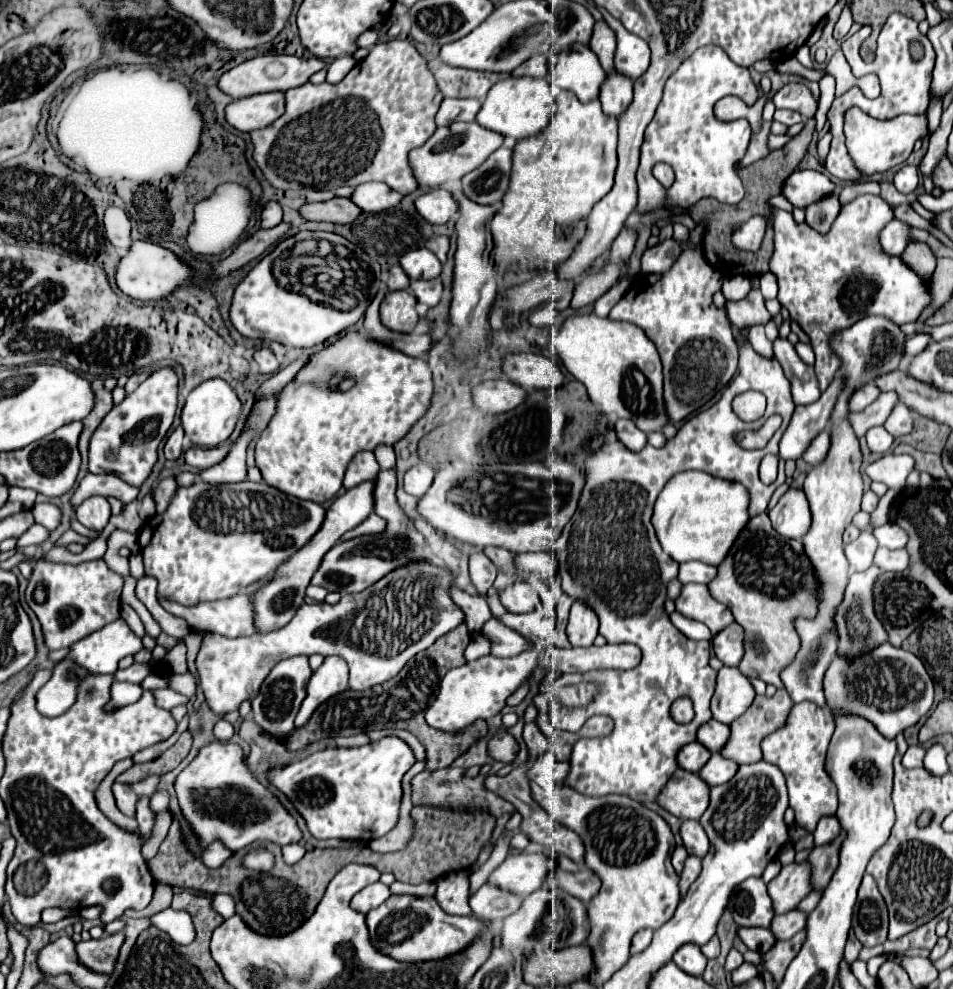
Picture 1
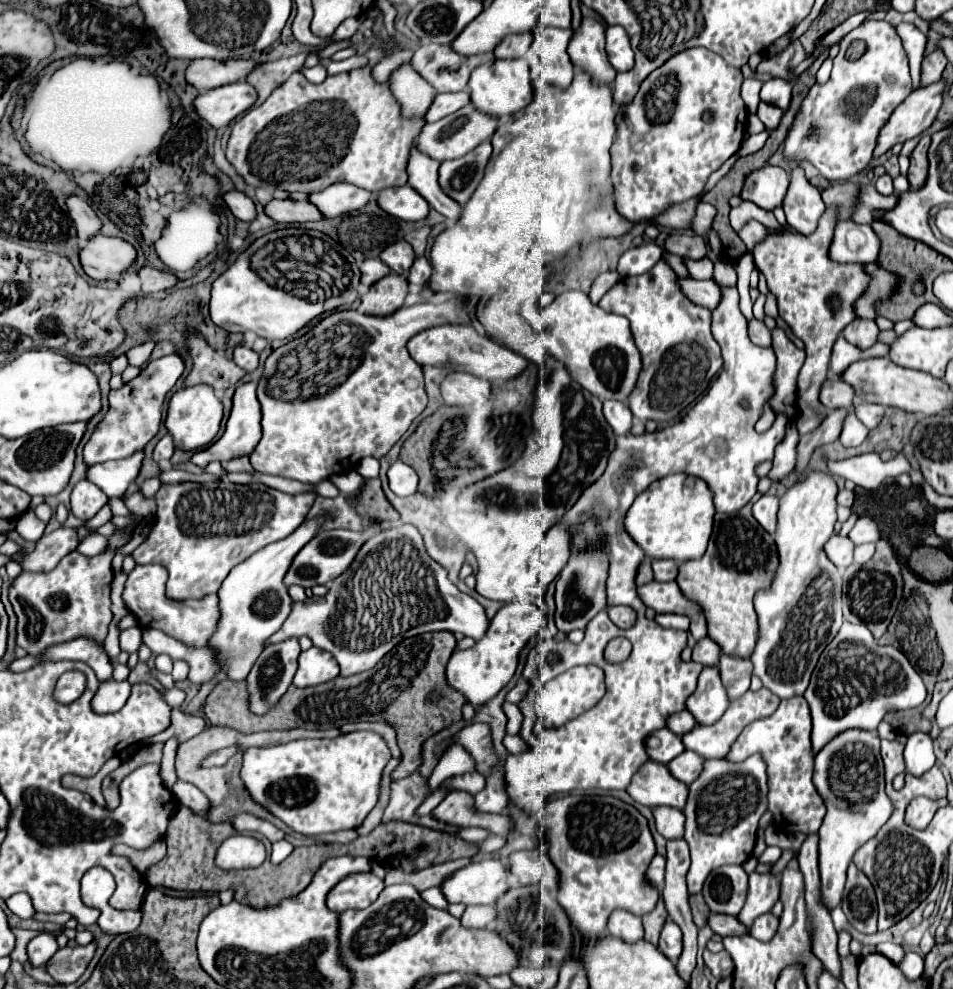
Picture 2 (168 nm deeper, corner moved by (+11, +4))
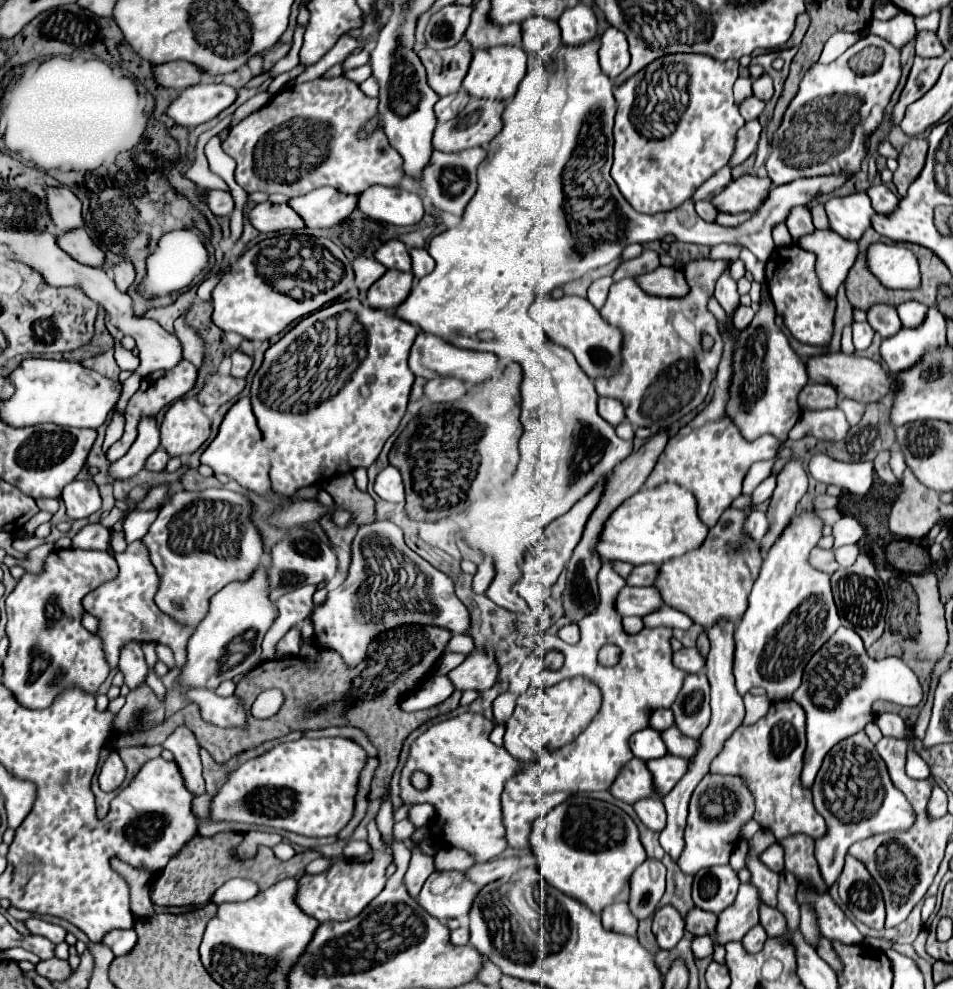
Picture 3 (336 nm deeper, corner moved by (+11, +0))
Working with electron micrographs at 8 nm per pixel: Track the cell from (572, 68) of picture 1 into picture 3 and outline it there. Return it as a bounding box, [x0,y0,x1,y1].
[521,16,561,64]

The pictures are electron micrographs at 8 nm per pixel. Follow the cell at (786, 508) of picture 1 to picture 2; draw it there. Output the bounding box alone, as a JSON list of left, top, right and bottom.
[753,494,779,534]

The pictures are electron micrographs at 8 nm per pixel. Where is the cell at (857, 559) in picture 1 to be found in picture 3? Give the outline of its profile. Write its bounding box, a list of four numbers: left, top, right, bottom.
[809,548,839,574]

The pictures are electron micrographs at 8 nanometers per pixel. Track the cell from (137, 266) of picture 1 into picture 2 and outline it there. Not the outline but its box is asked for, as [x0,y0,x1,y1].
[81,234,137,280]

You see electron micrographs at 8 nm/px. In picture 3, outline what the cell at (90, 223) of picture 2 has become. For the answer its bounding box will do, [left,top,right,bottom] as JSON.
[45,186,83,232]

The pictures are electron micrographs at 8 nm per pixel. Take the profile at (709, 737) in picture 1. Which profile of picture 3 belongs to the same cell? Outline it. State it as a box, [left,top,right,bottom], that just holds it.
[649,708,673,732]

